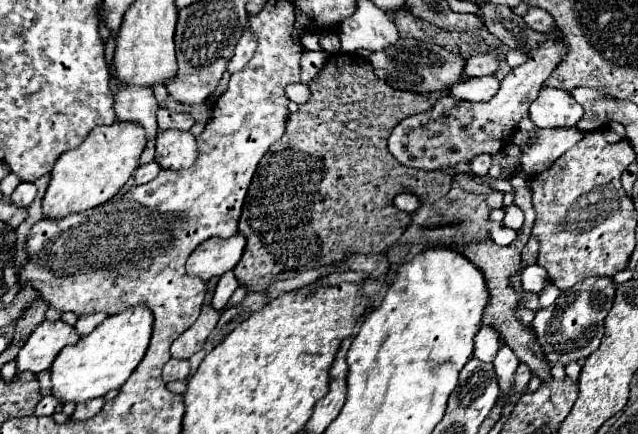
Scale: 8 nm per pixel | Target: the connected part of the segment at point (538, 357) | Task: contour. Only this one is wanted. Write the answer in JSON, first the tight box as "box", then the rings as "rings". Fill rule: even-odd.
{"box":[457,171,551,383],"rings":[[[517,171],[513,177],[511,177],[511,185],[515,189],[515,205],[519,205],[525,213],[525,223],[523,227],[519,229],[517,233],[517,239],[513,241],[513,245],[509,247],[499,247],[491,241],[483,241],[481,245],[467,245],[467,247],[457,247],[457,251],[461,251],[465,257],[469,257],[469,261],[473,261],[485,275],[485,281],[487,281],[487,289],[489,289],[489,303],[485,307],[485,315],[483,315],[483,325],[491,325],[495,327],[503,341],[513,349],[513,353],[519,357],[521,363],[529,365],[531,373],[537,375],[541,379],[541,383],[549,383],[551,381],[551,367],[549,363],[545,361],[545,353],[541,351],[541,345],[533,333],[533,329],[529,325],[523,325],[515,311],[519,307],[519,293],[517,289],[511,285],[511,277],[521,269],[521,251],[531,235],[531,229],[533,229],[533,221],[535,221],[535,213],[533,213],[533,207],[531,207],[531,195],[529,195],[529,177],[523,173],[523,171]]]}

